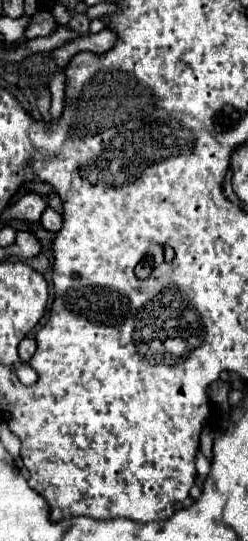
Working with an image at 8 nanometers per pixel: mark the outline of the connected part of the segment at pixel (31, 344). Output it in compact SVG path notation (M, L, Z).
M24 338L18 346L18 354L20 354L20 360L22 362L28 362L36 352L36 340L34 338Z

